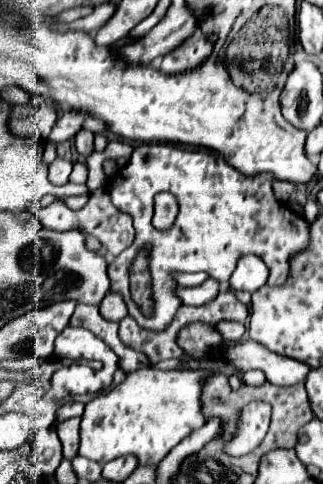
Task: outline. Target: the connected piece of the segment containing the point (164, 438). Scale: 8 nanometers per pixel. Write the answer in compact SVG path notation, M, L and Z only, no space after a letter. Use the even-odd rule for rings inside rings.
M150 365L128 373L120 385L86 405L80 425L80 455L100 465L116 457L134 455L138 465L156 467L182 439L206 425L200 395L202 383L212 375L214 371L162 371Z

